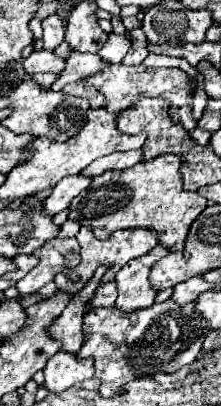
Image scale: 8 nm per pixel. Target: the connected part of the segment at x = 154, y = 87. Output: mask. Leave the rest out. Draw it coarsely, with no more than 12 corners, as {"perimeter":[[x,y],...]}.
{"perimeter":[[112,64],[84,86],[108,112],[140,98],[170,102],[168,116],[188,132],[194,88],[180,68]]}

